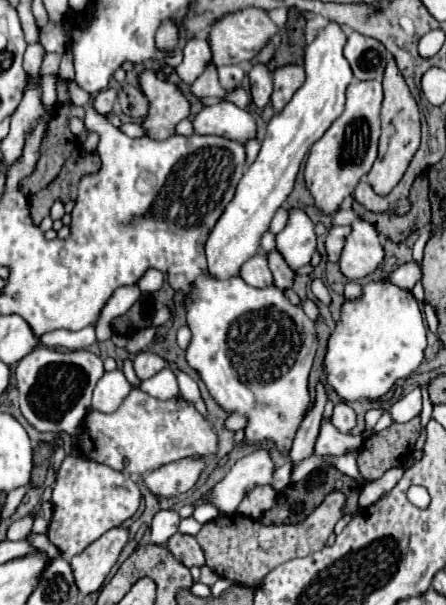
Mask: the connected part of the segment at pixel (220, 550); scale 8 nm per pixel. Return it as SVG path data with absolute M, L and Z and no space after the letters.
M332 493L324 499L324 503L306 517L304 523L298 525L262 525L260 521L254 521L246 517L246 531L244 531L244 515L220 515L218 519L202 525L200 533L196 535L204 555L206 565L220 577L232 579L246 587L258 587L262 579L278 565L296 559L306 557L310 553L316 553L326 545L326 539L334 531L334 525L342 517L344 507L344 495Z

